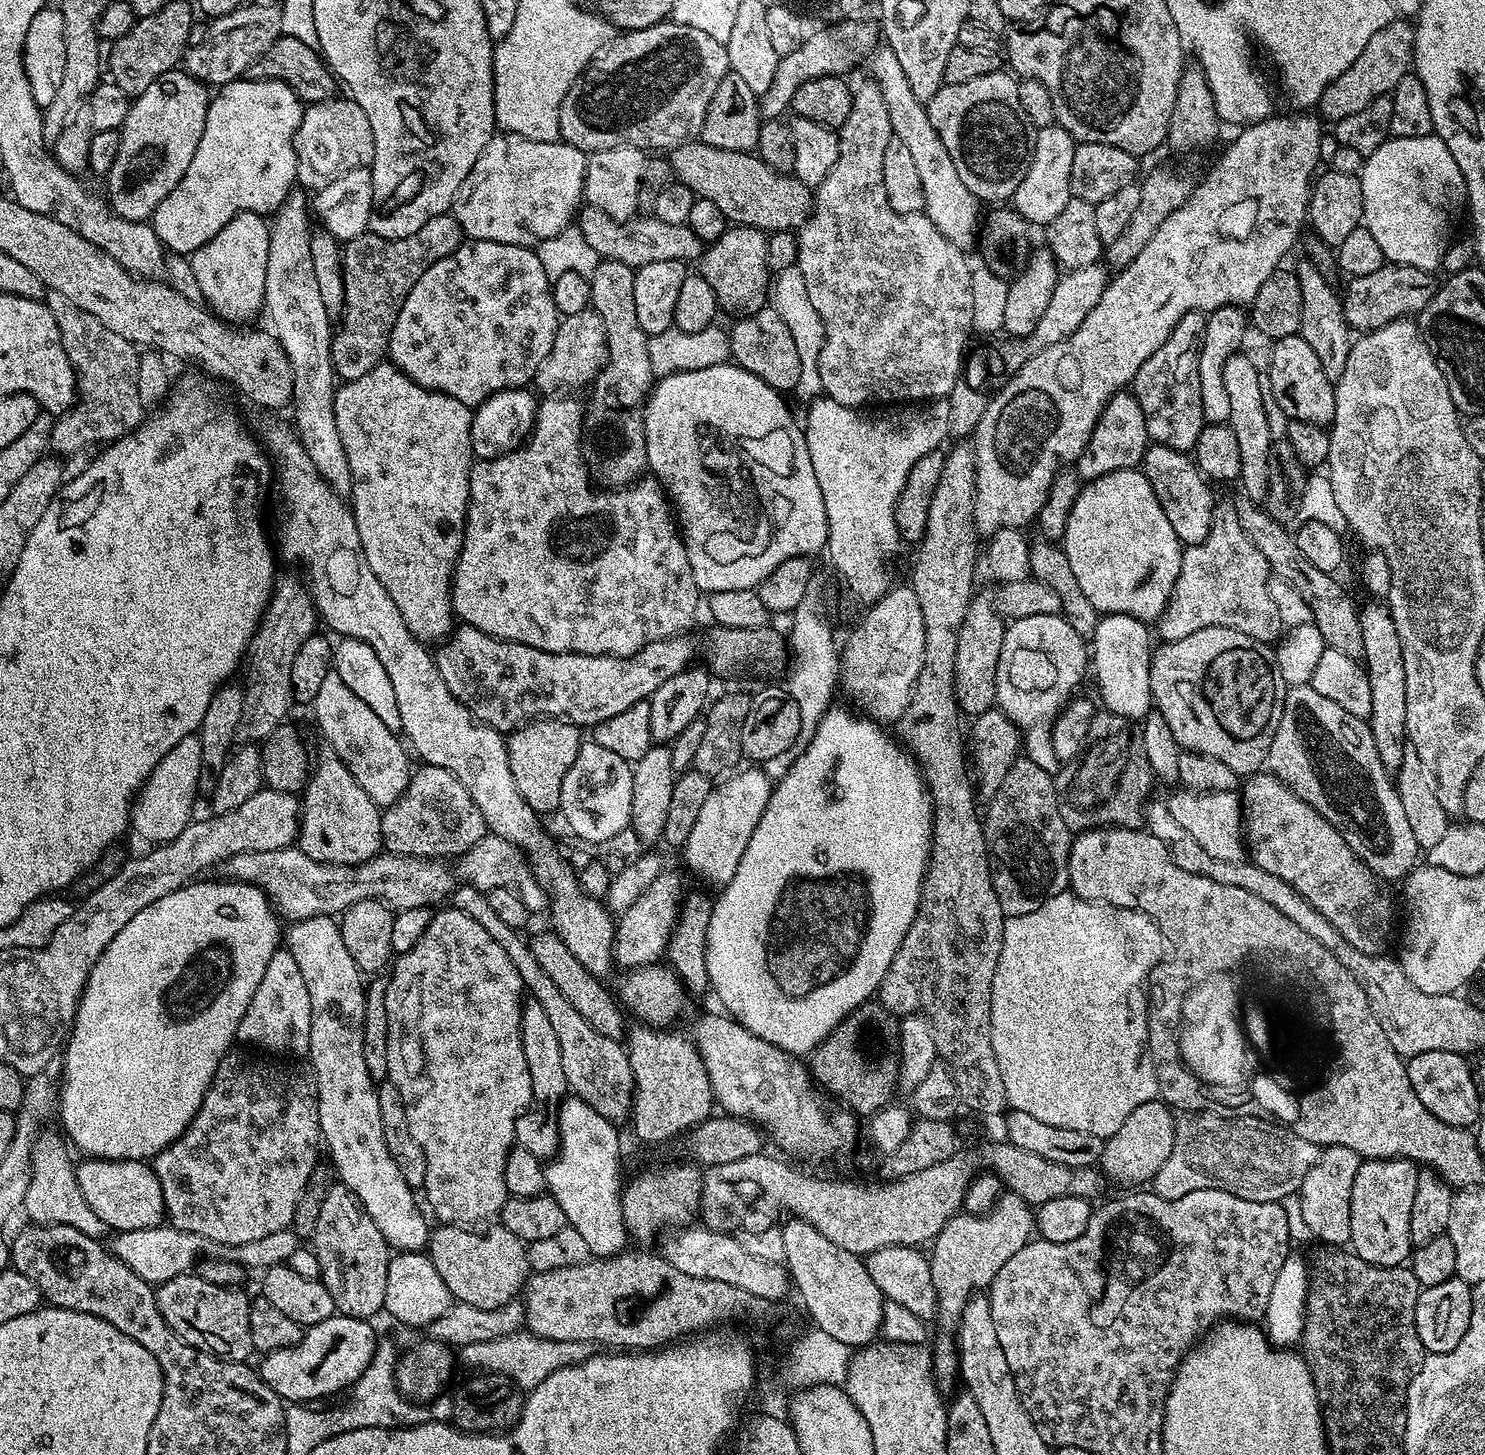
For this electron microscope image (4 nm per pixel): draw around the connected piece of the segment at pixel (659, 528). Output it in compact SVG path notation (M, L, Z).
M548 394L545 400L539 401L539 408L536 411L536 420L532 428L531 435L520 447L512 452L503 453L496 456L492 460L477 459L472 466L470 474L470 498L468 499L468 513L466 514L466 522L464 523L464 542L460 551L460 557L456 563L456 571L452 573L452 610L453 613L463 623L474 626L478 630L482 630L486 634L490 634L499 640L509 640L510 642L518 642L526 646L534 646L538 650L546 650L547 652L577 652L578 654L594 654L595 656L633 656L638 650L642 650L642 646L646 646L650 642L658 642L665 640L671 636L678 636L689 631L688 627L696 620L696 607L701 607L702 593L700 588L694 582L694 574L690 570L690 558L686 554L686 546L684 545L684 537L681 529L678 527L677 521L674 519L673 509L670 507L670 501L663 488L660 487L659 480L655 478L641 478L635 484L627 485L623 488L615 490L597 490L593 481L590 479L588 465L584 462L584 450L582 447L582 425L584 423L585 405L575 400L572 394Z

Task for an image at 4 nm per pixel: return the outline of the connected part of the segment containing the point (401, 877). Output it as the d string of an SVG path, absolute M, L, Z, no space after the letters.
M491 834L483 836L470 850L466 850L461 856L455 857L456 872L451 868L449 861L444 858L429 858L427 856L399 856L396 852L381 851L379 856L370 858L361 864L326 864L322 860L310 858L299 846L289 846L278 850L258 850L234 854L222 864L223 875L229 880L241 880L244 884L253 884L255 888L261 888L268 897L277 913L283 914L289 921L305 920L310 916L331 916L342 914L354 902L363 900L383 900L389 908L401 910L412 907L435 906L439 900L447 901L458 887L456 876L461 885L469 888L477 888L479 892L489 893L496 888L514 890L522 902L526 902L529 913L536 914L549 907L550 900L544 891L544 887L536 881L536 875L532 872L532 865L528 857L518 847L514 846L501 836Z

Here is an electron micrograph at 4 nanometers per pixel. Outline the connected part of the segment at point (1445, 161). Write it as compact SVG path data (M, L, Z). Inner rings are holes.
M1435 134L1419 136L1418 138L1392 136L1385 140L1382 146L1378 146L1378 150L1374 150L1369 156L1363 157L1358 175L1360 178L1360 185L1362 186L1362 210L1364 211L1362 224L1363 227L1370 230L1370 234L1374 234L1374 239L1378 241L1378 246L1382 246L1384 248L1385 261L1390 264L1414 266L1423 272L1435 273L1437 269L1443 265L1444 252L1448 247L1450 247L1450 239L1448 240L1448 235L1452 232L1452 215L1454 215L1459 208L1461 211L1462 197L1465 195L1462 170L1458 170L1458 162L1454 162L1454 154L1450 154L1450 150L1446 146L1446 142L1442 142L1439 136Z

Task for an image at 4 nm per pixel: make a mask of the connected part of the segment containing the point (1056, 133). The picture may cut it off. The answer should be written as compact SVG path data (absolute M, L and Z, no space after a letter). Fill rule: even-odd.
M1053 122L1035 133L1030 144L1028 168L1024 171L1022 182L1014 190L1010 201L1011 207L1029 225L1046 226L1058 214L1062 214L1062 206L1073 197L1070 186L1070 166L1074 166L1074 150L1077 141L1073 136Z

